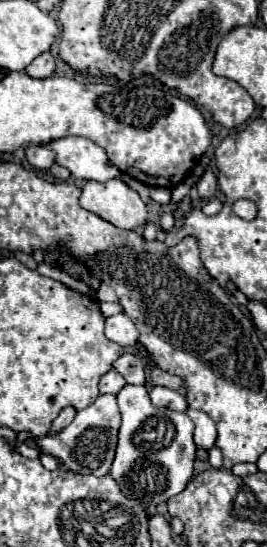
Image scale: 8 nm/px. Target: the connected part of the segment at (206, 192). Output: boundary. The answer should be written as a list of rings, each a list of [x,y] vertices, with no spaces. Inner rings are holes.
[[[208,169],[202,175],[202,179],[196,183],[196,187],[198,187],[198,193],[200,193],[202,199],[212,199],[216,195],[216,191],[218,191],[218,179],[216,179],[214,171]]]

